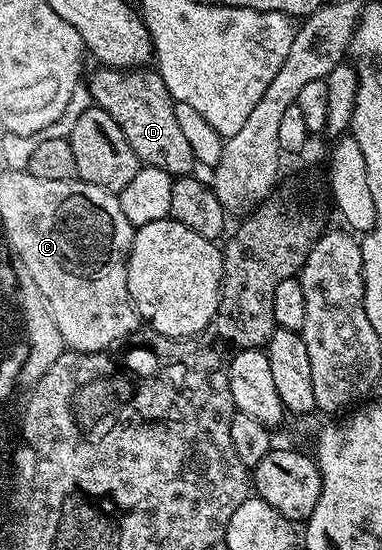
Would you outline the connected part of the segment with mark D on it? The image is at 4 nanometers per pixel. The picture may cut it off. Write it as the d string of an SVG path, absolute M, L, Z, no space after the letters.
M96 68L91 77L91 97L101 111L113 115L113 123L121 127L129 147L139 156L143 165L152 165L170 173L172 178L185 177L196 172L197 162L193 147L189 147L175 114L176 101L165 87L158 71L138 69Z

